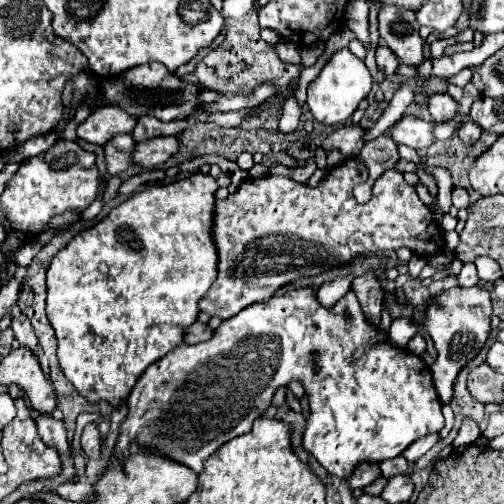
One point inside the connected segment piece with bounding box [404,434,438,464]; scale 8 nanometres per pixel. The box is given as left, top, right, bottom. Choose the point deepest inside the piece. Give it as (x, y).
(420, 447)

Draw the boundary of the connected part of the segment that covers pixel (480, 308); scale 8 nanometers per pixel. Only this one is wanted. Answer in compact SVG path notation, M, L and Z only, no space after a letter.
M480 286L472 288L448 288L442 290L440 296L432 296L426 304L426 314L422 322L414 322L412 318L396 318L390 326L390 338L396 342L396 346L406 346L410 338L414 338L418 332L428 334L438 350L438 378L434 380L436 392L444 404L452 398L452 384L460 368L464 368L484 346L488 334L490 334L490 316L492 306L488 300L490 292Z

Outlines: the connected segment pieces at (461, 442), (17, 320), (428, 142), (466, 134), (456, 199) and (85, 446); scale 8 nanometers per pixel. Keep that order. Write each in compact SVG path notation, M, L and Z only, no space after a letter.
M466 420L466 422L462 424L462 430L458 432L458 436L456 436L456 440L454 440L454 446L468 446L468 444L476 442L478 436L480 436L480 428L478 428L474 422Z
M16 312L12 316L12 330L16 334L16 340L22 344L22 346L28 346L34 354L38 354L38 338L30 326L30 320L22 314L22 312Z
M404 116L398 120L392 128L392 140L396 144L406 144L414 150L430 148L436 138L434 138L434 126L428 120L416 118L416 116Z
M472 120L462 122L462 126L458 128L458 136L466 146L474 144L480 138L480 134L482 134L482 128L476 128L476 124L472 124Z
M454 188L452 190L452 206L456 206L456 208L468 208L470 206L468 192L464 188Z
M86 424L84 432L82 432L82 450L86 452L88 458L92 460L98 460L100 458L100 448L102 448L102 438L100 438L100 432L98 432L98 426L96 424Z

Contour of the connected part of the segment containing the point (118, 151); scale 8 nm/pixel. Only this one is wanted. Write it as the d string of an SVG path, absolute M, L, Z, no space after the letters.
M116 134L104 144L104 158L106 158L106 170L108 174L120 174L130 166L134 140L130 134Z

